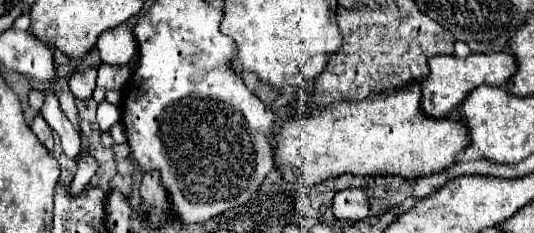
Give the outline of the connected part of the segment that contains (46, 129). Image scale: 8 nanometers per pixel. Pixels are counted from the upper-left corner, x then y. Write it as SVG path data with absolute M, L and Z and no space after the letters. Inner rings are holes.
M38 114L36 118L34 118L34 122L32 122L32 132L38 136L38 140L52 152L52 146L54 146L54 138L52 138L52 128L46 124L46 120Z

